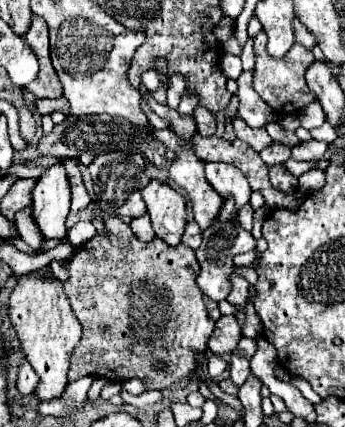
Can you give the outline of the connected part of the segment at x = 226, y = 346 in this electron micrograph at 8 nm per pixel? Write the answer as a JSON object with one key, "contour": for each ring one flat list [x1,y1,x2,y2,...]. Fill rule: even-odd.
{"contour":[[222,316,218,322,216,322,216,328,214,328,214,334,210,336,210,342,208,342,208,348,214,352,214,354,230,354,236,344,240,342,242,338,242,332,240,332,240,324,234,316]]}

